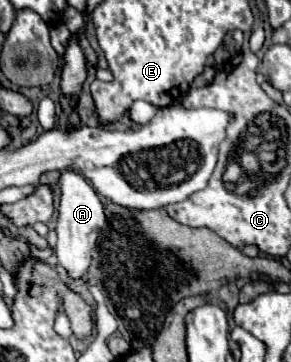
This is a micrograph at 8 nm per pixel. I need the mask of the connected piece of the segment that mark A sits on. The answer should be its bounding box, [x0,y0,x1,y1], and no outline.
[55,169,107,279]

